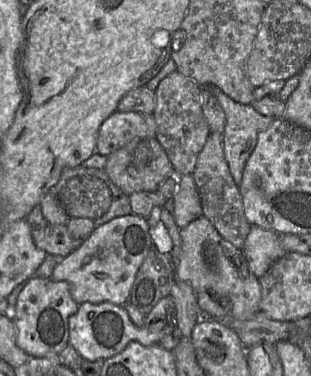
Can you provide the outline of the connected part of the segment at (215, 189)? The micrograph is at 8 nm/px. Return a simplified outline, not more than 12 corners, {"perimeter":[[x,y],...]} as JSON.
{"perimeter":[[210,133],[192,175],[203,215],[242,250],[252,225]]}

